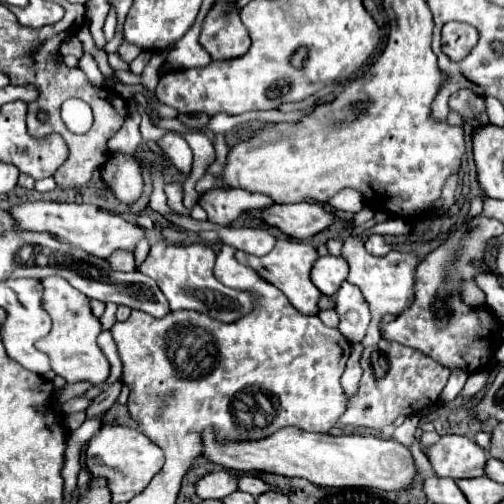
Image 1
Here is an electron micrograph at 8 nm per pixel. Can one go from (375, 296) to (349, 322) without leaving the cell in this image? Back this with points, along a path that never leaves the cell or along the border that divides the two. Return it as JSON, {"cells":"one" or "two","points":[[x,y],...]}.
{"cells":"two","points":[[346,281],[350,281],[360,288],[370,307],[371,322],[364,339],[360,343]]}

